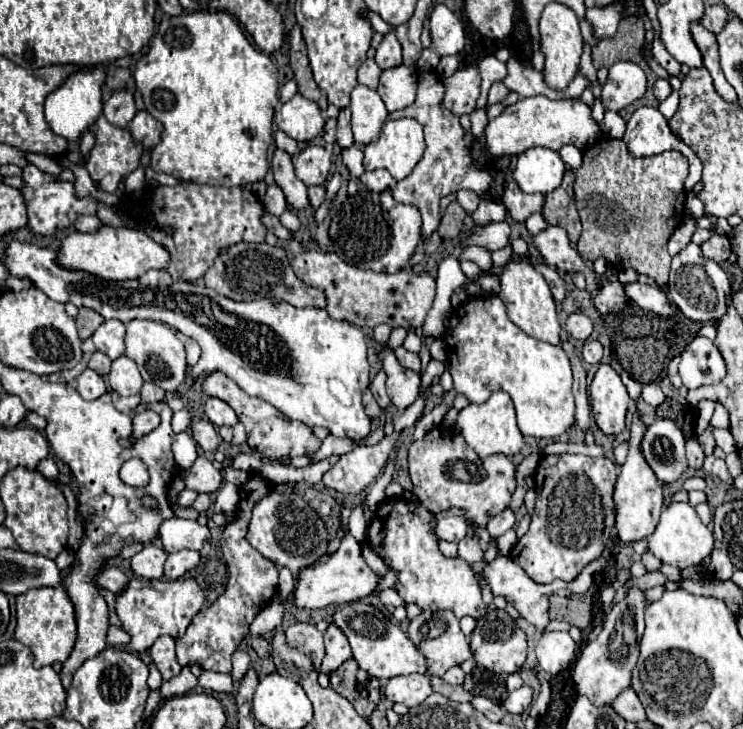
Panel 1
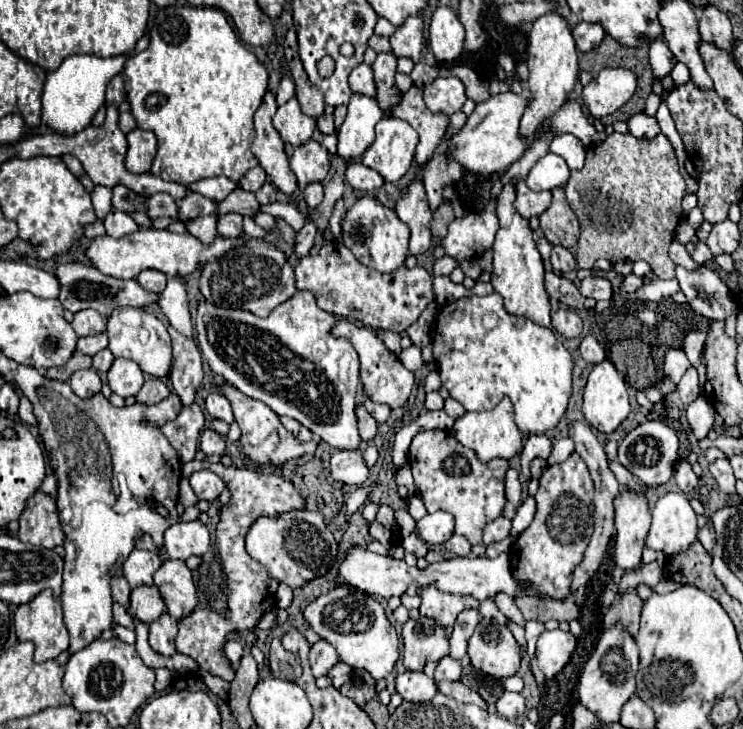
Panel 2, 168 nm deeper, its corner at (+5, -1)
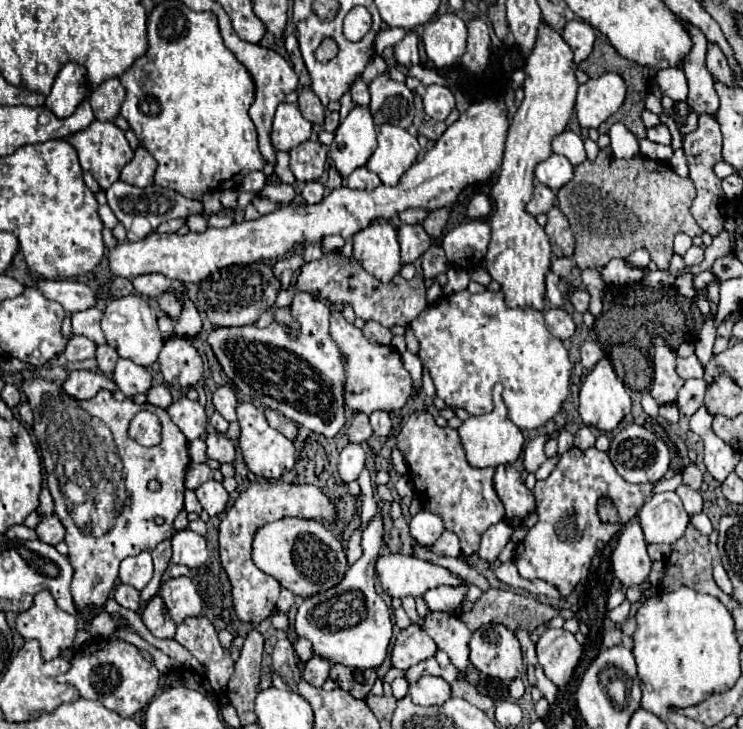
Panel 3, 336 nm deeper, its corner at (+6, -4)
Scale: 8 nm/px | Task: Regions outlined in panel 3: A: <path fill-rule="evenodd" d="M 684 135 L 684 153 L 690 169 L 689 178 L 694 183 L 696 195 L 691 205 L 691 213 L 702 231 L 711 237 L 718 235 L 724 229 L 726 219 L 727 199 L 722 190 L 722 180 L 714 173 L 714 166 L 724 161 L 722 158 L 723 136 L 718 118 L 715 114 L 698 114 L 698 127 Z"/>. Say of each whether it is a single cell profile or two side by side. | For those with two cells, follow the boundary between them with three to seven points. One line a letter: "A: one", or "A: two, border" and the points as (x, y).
A: one

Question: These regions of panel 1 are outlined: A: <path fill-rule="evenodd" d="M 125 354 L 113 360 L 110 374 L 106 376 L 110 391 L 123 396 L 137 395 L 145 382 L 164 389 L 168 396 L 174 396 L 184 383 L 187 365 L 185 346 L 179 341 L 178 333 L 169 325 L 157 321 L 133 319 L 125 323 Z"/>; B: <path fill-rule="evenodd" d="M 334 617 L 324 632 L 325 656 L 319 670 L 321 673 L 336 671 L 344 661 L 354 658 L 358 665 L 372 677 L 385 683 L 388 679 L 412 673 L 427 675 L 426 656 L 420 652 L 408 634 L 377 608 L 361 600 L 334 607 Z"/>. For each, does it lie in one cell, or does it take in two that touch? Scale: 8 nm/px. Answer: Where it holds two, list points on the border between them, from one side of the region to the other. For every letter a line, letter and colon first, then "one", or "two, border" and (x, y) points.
A: two, border (124, 354), (133, 360), (141, 378), (145, 381)
B: two, border (331, 619), (349, 642), (353, 657)

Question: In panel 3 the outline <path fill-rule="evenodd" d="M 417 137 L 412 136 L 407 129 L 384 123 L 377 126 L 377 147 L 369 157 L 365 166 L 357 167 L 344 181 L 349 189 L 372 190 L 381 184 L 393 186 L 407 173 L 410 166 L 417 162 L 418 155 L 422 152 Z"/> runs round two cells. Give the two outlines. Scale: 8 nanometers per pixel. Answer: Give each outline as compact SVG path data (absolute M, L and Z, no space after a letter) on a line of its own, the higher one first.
M390 123L377 126L377 147L365 167L376 173L382 184L397 185L422 152L416 138L403 127Z
M365 166L357 167L350 173L344 181L344 185L349 189L355 190L372 190L375 187L379 187L382 184L380 178L376 173L368 170Z

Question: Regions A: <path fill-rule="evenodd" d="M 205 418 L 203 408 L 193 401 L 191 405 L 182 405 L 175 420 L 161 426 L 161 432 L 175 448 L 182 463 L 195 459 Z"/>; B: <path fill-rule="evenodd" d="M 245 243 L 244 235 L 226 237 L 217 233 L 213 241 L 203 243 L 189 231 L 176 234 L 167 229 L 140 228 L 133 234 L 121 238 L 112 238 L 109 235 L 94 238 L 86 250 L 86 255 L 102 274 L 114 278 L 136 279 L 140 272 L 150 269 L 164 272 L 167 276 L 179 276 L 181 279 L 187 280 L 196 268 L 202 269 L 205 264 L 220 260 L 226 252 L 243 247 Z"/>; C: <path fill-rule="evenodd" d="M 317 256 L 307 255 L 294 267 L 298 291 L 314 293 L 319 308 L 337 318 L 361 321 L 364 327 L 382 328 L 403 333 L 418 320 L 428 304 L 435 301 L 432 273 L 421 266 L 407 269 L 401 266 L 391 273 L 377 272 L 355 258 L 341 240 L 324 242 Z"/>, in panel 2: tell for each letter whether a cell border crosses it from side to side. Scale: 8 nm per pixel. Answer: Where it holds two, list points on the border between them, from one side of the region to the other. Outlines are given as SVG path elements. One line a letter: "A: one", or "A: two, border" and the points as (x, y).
A: one
B: one
C: one

